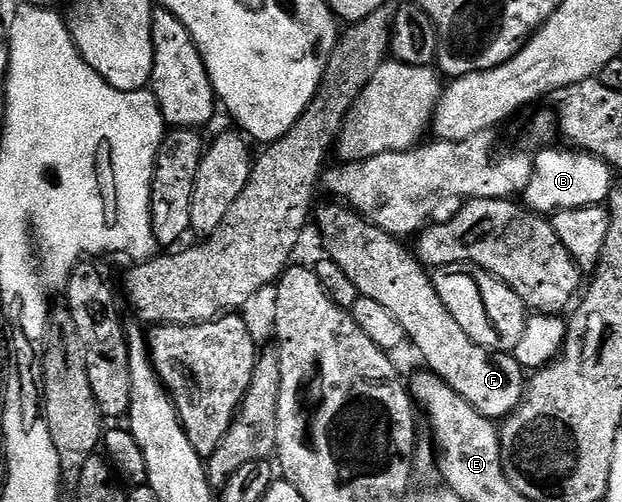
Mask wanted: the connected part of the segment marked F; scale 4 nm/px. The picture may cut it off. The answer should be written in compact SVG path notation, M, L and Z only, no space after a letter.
M340 202L329 203L333 204L325 204L322 208L320 205L316 209L315 224L317 220L321 240L329 251L326 252L328 259L334 260L339 270L343 270L343 274L347 274L347 278L355 282L358 297L379 302L379 306L383 306L385 314L393 319L393 323L404 330L408 343L411 342L417 347L418 354L425 359L424 367L439 378L443 378L443 382L447 382L447 386L451 386L451 390L455 390L455 394L462 396L468 404L475 406L479 414L483 414L491 421L501 422L521 407L521 401L525 399L527 391L527 372L522 368L516 355L508 352L490 352L488 348L471 342L471 338L463 334L463 326L459 326L459 322L451 318L451 310L443 306L443 298L439 298L435 290L432 275L410 249L408 252L401 245L404 243L398 237L389 236L383 230L379 230L379 226L365 220L352 208Z

